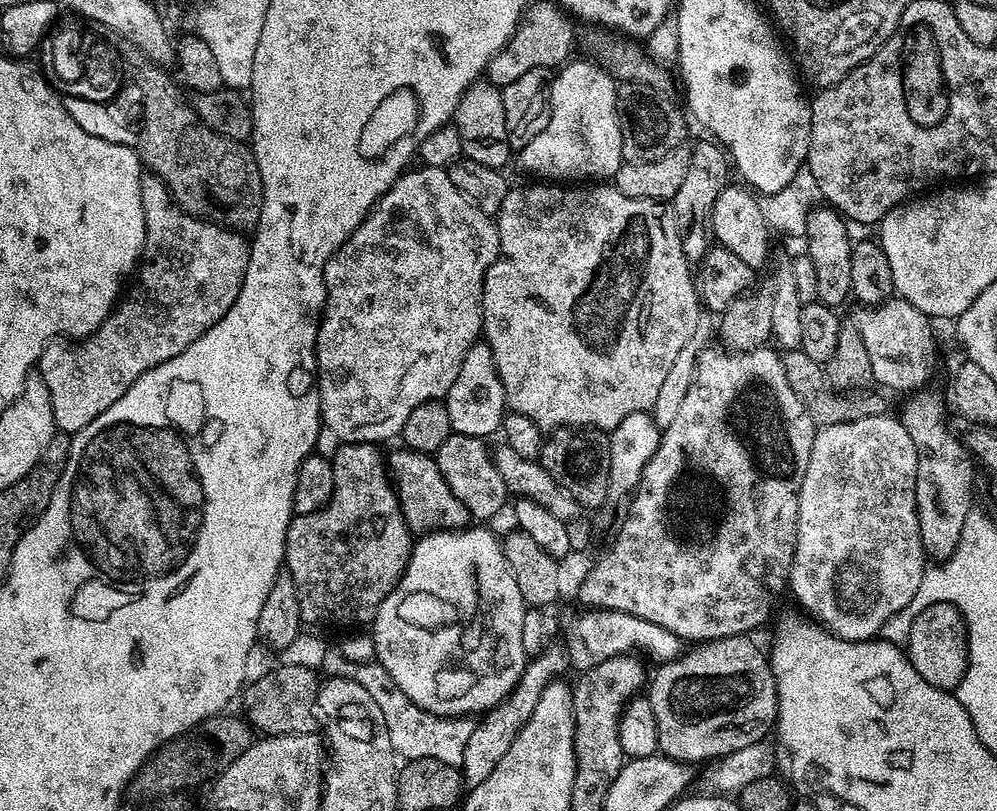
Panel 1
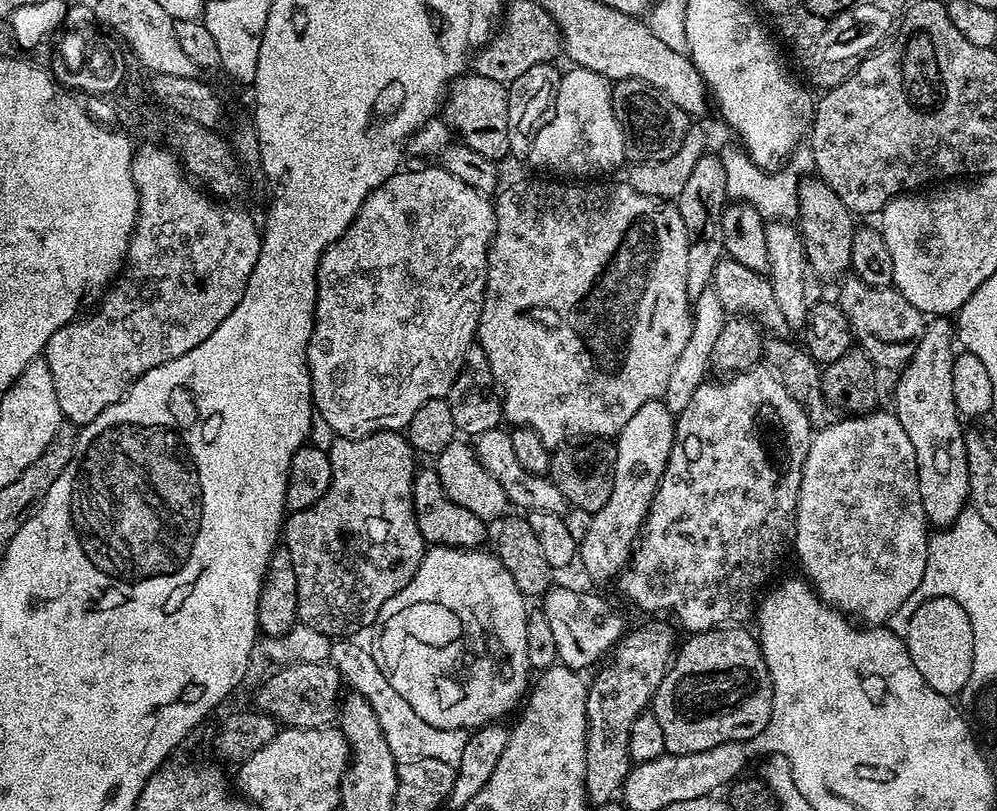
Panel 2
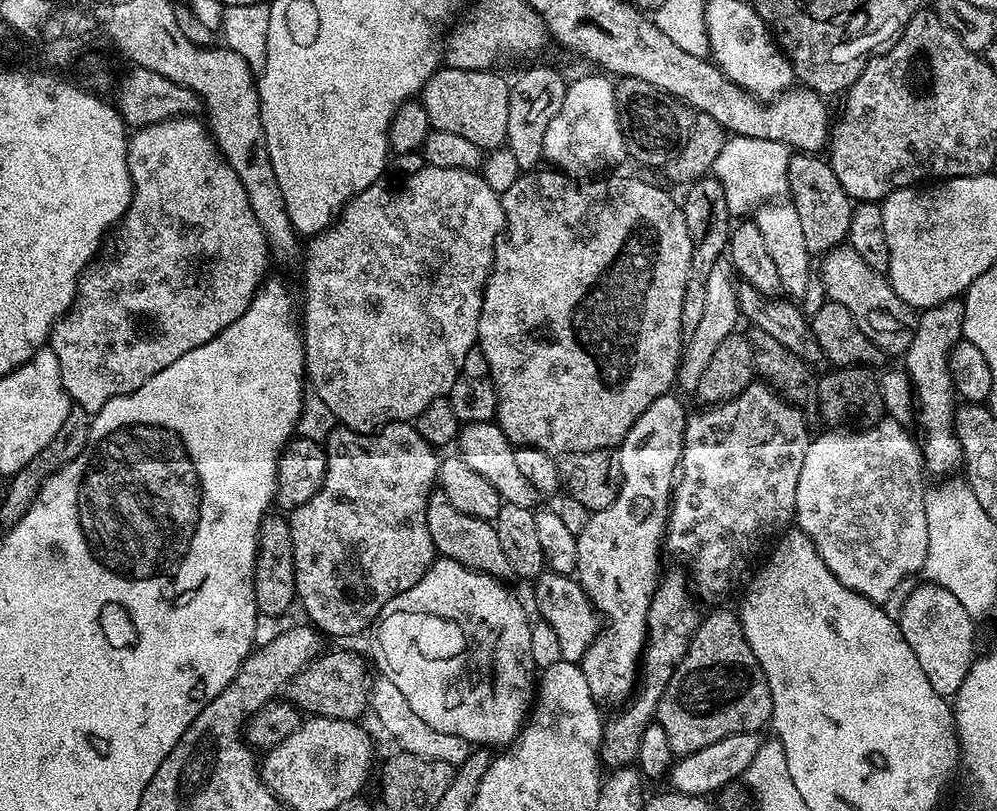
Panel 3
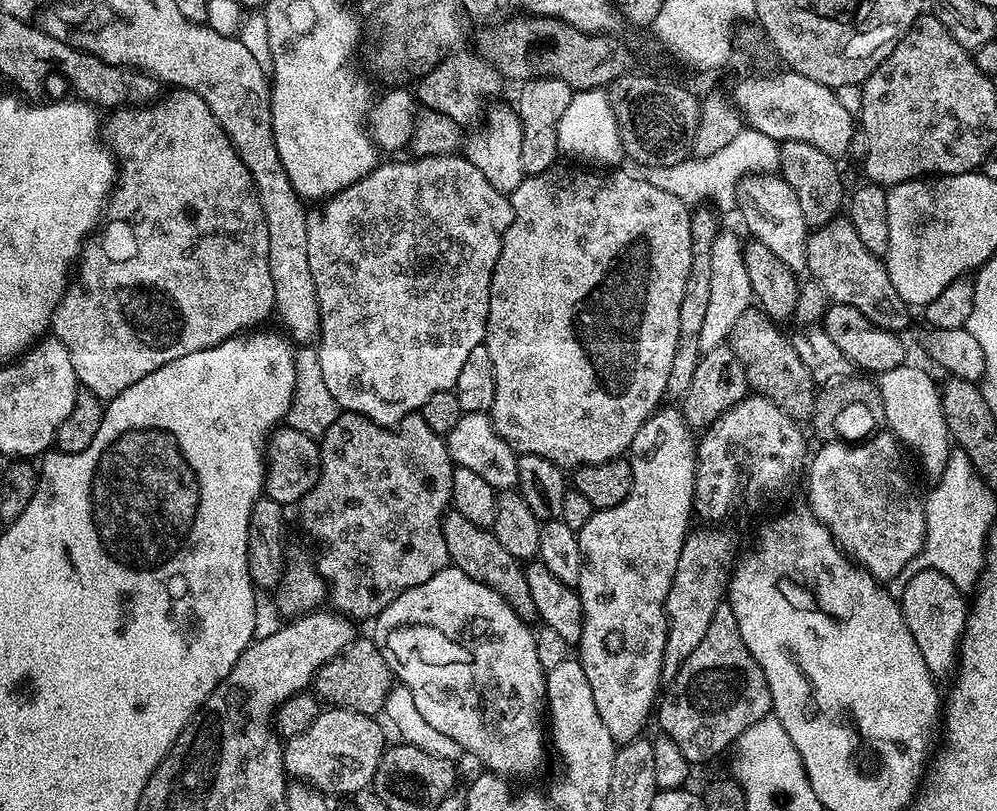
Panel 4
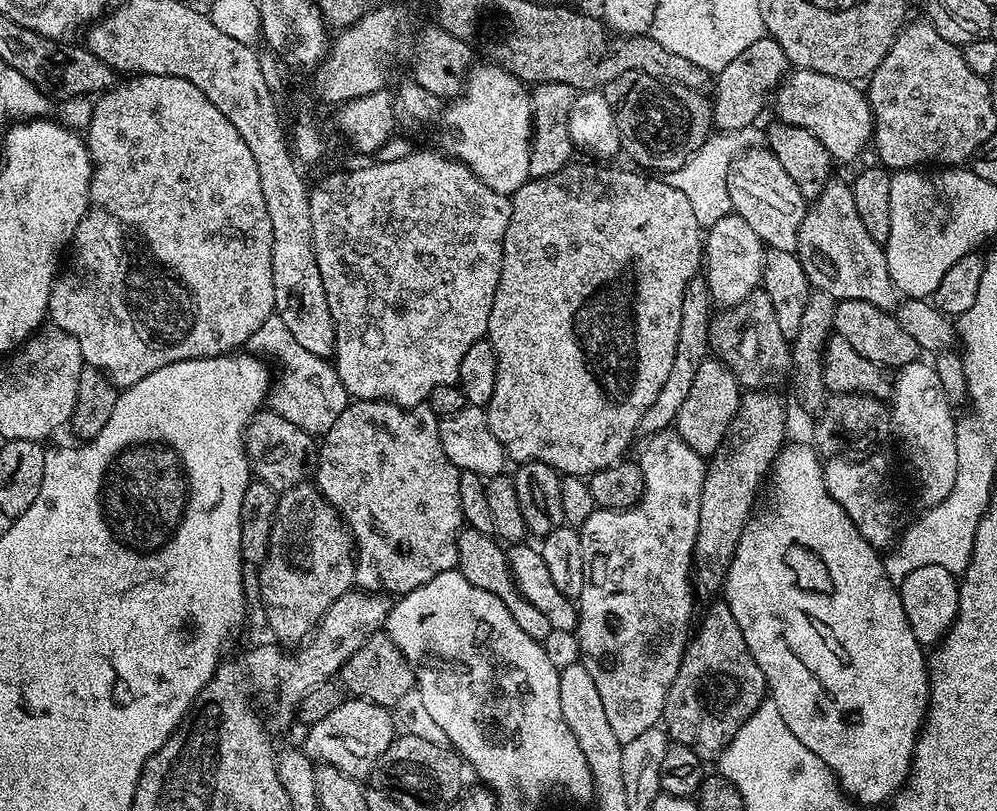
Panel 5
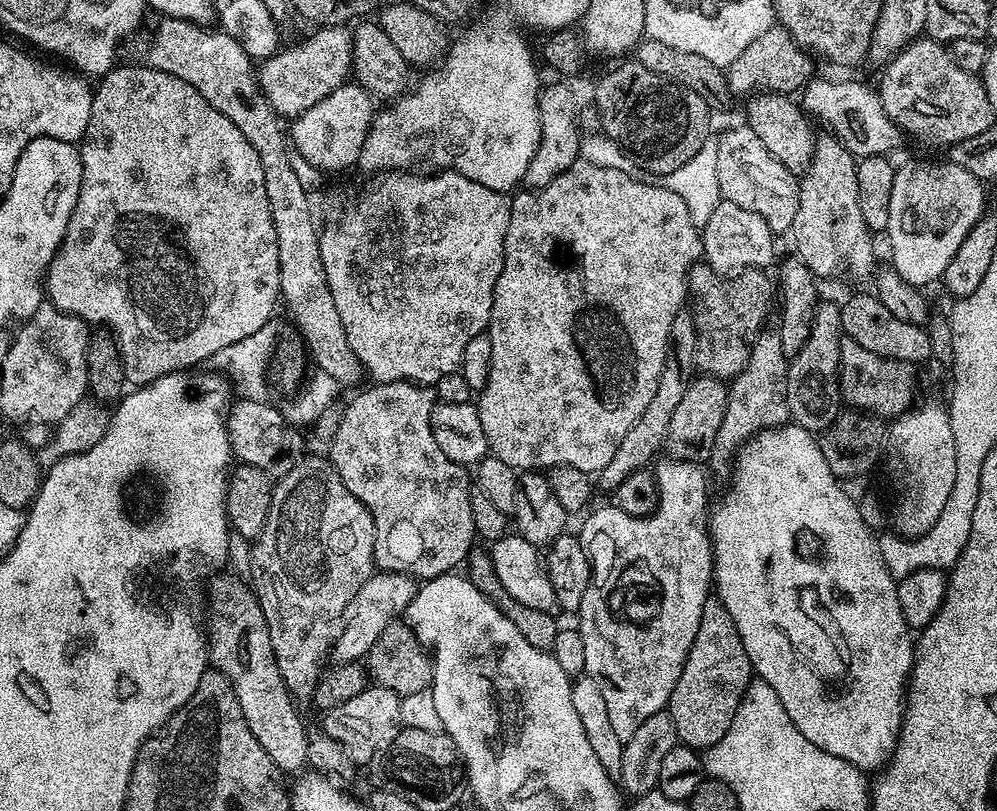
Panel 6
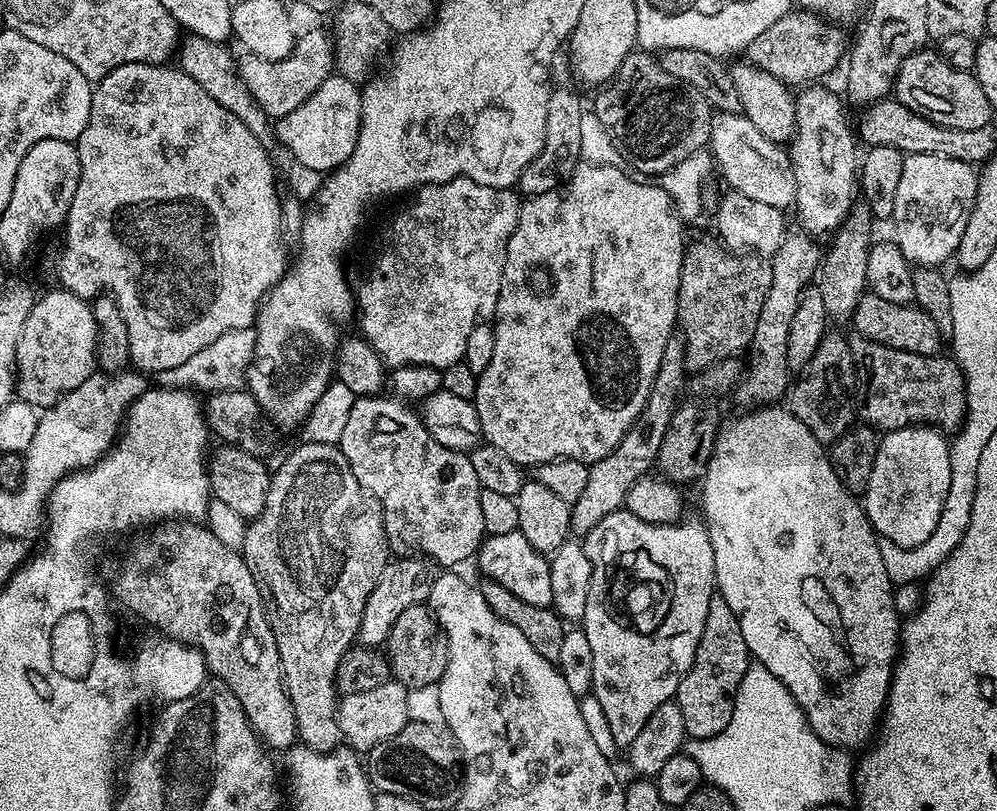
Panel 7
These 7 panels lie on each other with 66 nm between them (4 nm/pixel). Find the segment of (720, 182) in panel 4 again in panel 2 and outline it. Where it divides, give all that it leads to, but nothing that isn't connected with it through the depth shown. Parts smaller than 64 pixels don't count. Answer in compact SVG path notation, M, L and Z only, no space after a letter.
M739 147L732 148L728 153L723 153L722 159L726 166L726 186L729 197L733 201L752 204L760 211L760 215L772 222L792 222L799 214L799 186L802 181L800 172L813 171L811 151L807 147L797 147L792 153L791 163L796 163L796 168L781 167L779 170L768 171L759 168L747 152Z

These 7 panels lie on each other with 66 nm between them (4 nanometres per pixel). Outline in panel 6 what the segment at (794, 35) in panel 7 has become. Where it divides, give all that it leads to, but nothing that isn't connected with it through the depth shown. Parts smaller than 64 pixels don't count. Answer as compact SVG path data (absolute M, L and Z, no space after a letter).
M773 26L766 30L766 34L758 34L758 38L754 38L754 42L750 42L750 46L746 46L746 50L728 65L728 90L736 98L748 98L762 92L799 93L813 79L812 63L813 57L796 45L787 30Z

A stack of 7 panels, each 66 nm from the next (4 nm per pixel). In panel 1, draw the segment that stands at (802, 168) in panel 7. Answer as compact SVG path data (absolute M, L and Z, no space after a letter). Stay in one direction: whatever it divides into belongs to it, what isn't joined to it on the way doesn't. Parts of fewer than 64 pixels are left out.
M899 298L857 309L854 323L870 354L873 381L877 385L880 383L881 389L893 388L903 394L923 389L936 368L936 340L932 337L933 321L929 316Z

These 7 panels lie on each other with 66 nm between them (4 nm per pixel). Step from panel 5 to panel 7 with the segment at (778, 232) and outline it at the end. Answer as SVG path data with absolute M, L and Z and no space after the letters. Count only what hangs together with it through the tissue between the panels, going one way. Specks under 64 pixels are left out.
M716 112L712 118L708 144L718 172L724 175L731 191L764 202L781 210L793 207L796 198L796 183L792 173L792 162L779 143L770 141L759 133L740 112Z

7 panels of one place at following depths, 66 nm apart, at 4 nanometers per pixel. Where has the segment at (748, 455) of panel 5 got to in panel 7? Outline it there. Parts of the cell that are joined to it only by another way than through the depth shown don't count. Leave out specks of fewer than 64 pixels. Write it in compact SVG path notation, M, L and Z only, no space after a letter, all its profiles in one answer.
M807 234L789 235L776 255L771 257L772 285L766 293L766 302L762 302L762 314L758 318L758 326L752 335L751 351L756 351L752 361L746 364L746 375L737 383L734 397L741 404L741 409L752 410L757 406L772 406L776 400L785 395L790 387L790 369L788 366L788 339L790 338L790 322L794 322L794 310L798 310L798 302L809 287L808 280L817 275L822 263L822 248L817 241Z

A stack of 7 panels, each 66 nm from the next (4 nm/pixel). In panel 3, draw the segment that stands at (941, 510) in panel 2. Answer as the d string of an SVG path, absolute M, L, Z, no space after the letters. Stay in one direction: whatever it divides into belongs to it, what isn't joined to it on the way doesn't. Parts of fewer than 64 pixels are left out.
M957 298L947 300L938 306L923 309L916 317L914 338L910 342L908 351L903 353L903 371L908 373L912 381L914 393L914 416L920 419L920 428L924 431L922 451L924 466L936 478L948 478L952 472L961 467L964 455L954 430L952 419L956 417L958 395L953 388L948 357L952 348L962 340L964 334L964 301Z

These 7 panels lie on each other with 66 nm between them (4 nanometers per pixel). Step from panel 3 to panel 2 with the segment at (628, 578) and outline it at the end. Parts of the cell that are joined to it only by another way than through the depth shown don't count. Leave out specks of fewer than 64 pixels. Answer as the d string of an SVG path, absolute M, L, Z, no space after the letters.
M663 399L646 402L646 406L640 407L622 426L619 436L615 437L616 465L614 466L614 490L610 490L610 499L602 510L592 513L590 530L586 538L578 542L578 560L584 563L584 568L596 580L615 581L624 571L644 527L644 519L648 517L648 507L652 505L652 499L656 493L656 487L660 485L660 477L666 470L666 462L670 458L670 450L676 445L674 434L676 433L676 416L666 407Z

